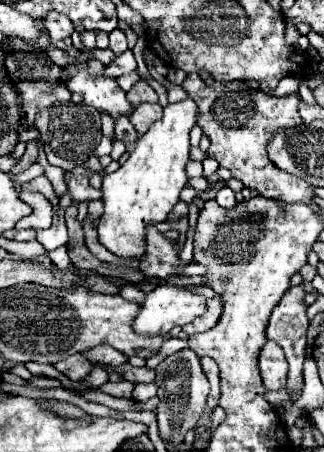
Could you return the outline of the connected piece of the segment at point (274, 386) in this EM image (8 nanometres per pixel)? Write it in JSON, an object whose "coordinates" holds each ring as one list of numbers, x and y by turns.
{"coordinates":[[265,342,259,352,259,372,267,390,281,390,287,376,287,360,283,348,275,342]]}

